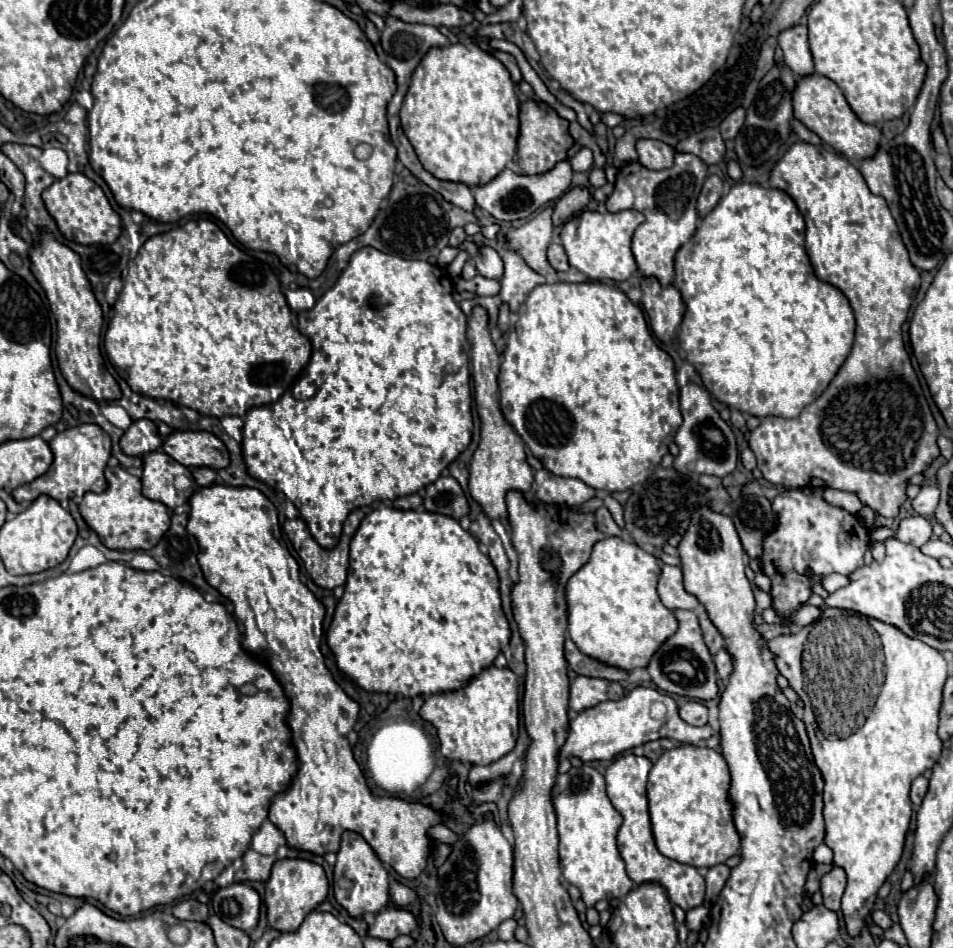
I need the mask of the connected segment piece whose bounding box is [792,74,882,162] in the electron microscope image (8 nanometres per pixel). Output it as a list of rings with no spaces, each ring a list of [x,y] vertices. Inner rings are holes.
[[[810,74],[802,78],[792,94],[794,100],[794,116],[812,132],[816,132],[824,144],[832,146],[838,154],[860,162],[866,160],[868,156],[876,154],[876,148],[880,146],[880,128],[874,124],[864,124],[848,106],[842,90],[826,76],[816,76]]]

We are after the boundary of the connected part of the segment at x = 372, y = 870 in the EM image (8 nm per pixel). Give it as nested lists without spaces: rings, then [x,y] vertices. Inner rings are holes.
[[[348,830],[342,834],[342,842],[340,842],[340,848],[336,852],[332,886],[334,886],[334,896],[336,896],[338,904],[344,906],[350,916],[362,916],[366,912],[374,912],[376,914],[390,900],[386,868],[382,866],[380,858],[370,848],[370,844],[360,834],[348,832]]]

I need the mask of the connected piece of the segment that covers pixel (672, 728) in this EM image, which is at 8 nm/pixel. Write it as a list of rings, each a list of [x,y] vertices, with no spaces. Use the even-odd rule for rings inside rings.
[[[638,686],[630,690],[624,698],[616,702],[602,702],[590,710],[580,712],[574,720],[570,720],[570,736],[566,738],[566,744],[560,750],[560,756],[570,758],[576,756],[582,762],[592,760],[612,760],[624,750],[636,748],[640,744],[668,738],[680,744],[698,744],[700,740],[708,740],[712,736],[712,726],[706,724],[702,728],[684,724],[678,714],[678,704],[670,694],[662,694],[654,688]],[[660,706],[660,712],[658,708]]]

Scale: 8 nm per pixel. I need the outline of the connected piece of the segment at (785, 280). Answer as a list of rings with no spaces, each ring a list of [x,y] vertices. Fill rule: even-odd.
[[[738,182],[732,186],[732,190],[720,198],[716,208],[702,220],[700,228],[692,236],[688,244],[684,244],[676,254],[676,278],[678,278],[678,290],[684,300],[684,316],[678,330],[678,340],[682,350],[686,352],[686,360],[696,368],[700,374],[706,390],[714,394],[720,402],[738,408],[740,412],[754,414],[754,416],[782,416],[782,418],[796,418],[804,406],[808,406],[812,400],[816,400],[826,386],[832,382],[840,366],[844,364],[846,356],[850,354],[852,342],[854,342],[854,314],[850,308],[848,298],[832,284],[822,282],[816,278],[812,264],[808,260],[808,254],[804,250],[804,218],[800,210],[796,208],[796,202],[778,188],[764,188],[758,184]]]

